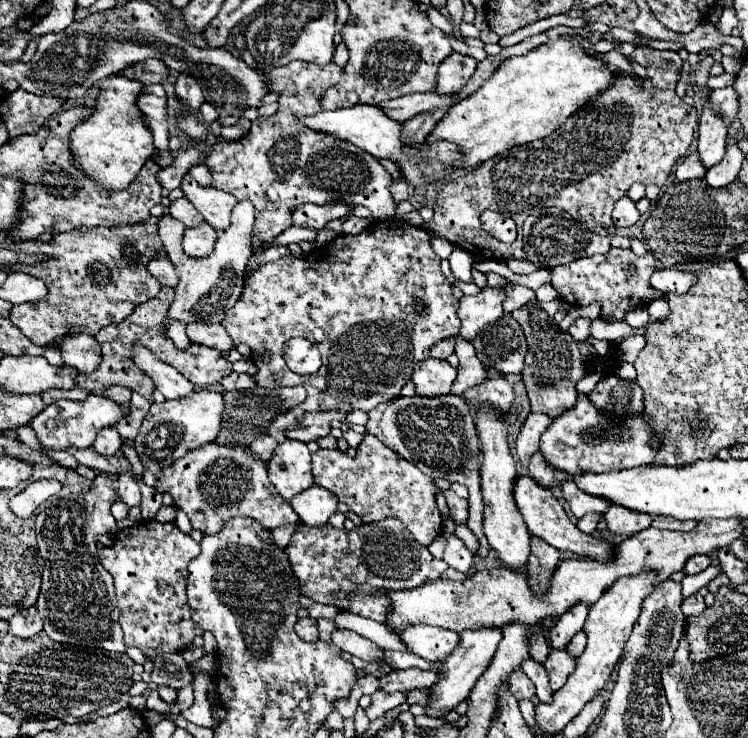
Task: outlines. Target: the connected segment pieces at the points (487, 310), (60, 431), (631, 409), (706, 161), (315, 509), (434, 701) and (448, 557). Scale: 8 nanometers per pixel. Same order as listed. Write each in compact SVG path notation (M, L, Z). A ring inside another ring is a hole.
M486 286L476 296L462 296L458 318L462 320L458 336L468 342L474 340L484 326L502 318L502 292L498 288Z
M90 394L86 400L82 402L74 402L74 400L58 400L50 406L46 406L46 410L42 410L36 418L30 420L30 428L36 432L36 438L40 442L42 448L46 450L68 450L68 448L90 448L96 434L102 428L114 426L124 418L124 406L110 400L110 398L102 398L96 394Z
M610 374L600 380L588 394L588 400L610 418L624 418L628 414L642 414L642 390L634 380L622 380Z
M704 104L700 114L700 136L698 136L698 154L706 168L718 164L726 154L726 138L728 126L724 126L722 118L716 118L712 110Z
M312 486L312 488L296 494L296 498L292 498L290 506L294 508L294 512L300 516L300 520L304 524L318 528L318 526L328 524L328 518L332 514L336 514L338 498L330 490Z
M500 628L464 630L460 634L460 646L452 652L450 658L446 658L444 670L442 670L442 674L438 674L438 682L432 686L430 702L426 706L426 714L428 716L442 716L442 714L454 710L458 702L462 702L464 698L468 698L468 694L474 688L476 680L486 672L488 664L492 662L500 638L502 638L502 630Z
M444 532L444 538L446 538L444 560L452 568L456 568L460 572L468 572L472 568L472 562L474 562L474 552L470 552L466 548L466 544L454 532Z

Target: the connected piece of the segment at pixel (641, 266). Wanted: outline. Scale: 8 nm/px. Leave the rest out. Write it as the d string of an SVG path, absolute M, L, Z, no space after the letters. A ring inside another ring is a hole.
M610 248L606 254L596 254L592 258L580 258L576 262L552 268L552 286L570 306L590 306L592 302L600 304L602 318L622 320L626 312L638 306L646 306L656 298L664 298L662 290L656 290L650 284L650 276L656 272L656 258L648 252L644 256L636 256L630 248ZM634 264L644 278L626 278L626 266Z

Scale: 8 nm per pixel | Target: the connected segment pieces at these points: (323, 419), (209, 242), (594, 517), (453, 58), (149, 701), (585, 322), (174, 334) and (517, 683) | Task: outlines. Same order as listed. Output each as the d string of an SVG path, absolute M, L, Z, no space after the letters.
M314 412L314 414L306 414L300 428L288 430L288 438L300 440L300 442L318 440L318 438L324 438L324 436L330 434L332 422L344 422L344 420L346 420L344 412Z
M200 224L196 228L186 228L184 232L184 252L192 258L206 258L212 254L216 244L216 230L212 230L212 226L208 224Z
M586 514L584 518L578 520L578 528L586 534L594 534L596 532L596 526L598 526L598 520L600 520L600 514Z
M452 52L438 70L438 88L436 92L458 92L466 86L470 76L474 74L478 66L478 60L472 56L464 56L458 52Z
M153 690L150 695L146 698L146 707L155 710L160 713L168 713L171 711L173 703L164 702L158 694L157 690Z
M578 318L572 326L570 326L570 336L574 338L574 340L578 340L578 342L582 342L582 340L586 340L588 336L590 336L590 318Z
M172 320L170 324L168 324L168 336L176 342L176 346L180 346L180 348L184 348L184 346L188 346L188 336L186 336L186 326L184 326L184 322L180 322L180 320Z
M516 670L512 674L512 678L508 678L508 684L510 684L510 692L512 696L520 702L520 700L532 700L536 696L536 690L530 682L530 678L522 672L522 670Z

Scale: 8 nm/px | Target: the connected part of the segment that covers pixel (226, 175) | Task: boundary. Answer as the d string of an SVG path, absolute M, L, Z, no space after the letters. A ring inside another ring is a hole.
M294 60L286 66L264 66L268 90L278 94L278 112L270 118L256 118L252 128L240 140L216 142L204 164L212 170L212 186L234 194L238 200L250 200L256 206L254 246L272 240L290 228L290 212L306 202L326 204L342 202L348 206L366 206L376 220L388 220L396 214L390 196L392 176L380 160L352 142L338 140L330 134L310 130L298 120L298 114L322 112L324 92L338 84L344 70L330 62L318 66Z

